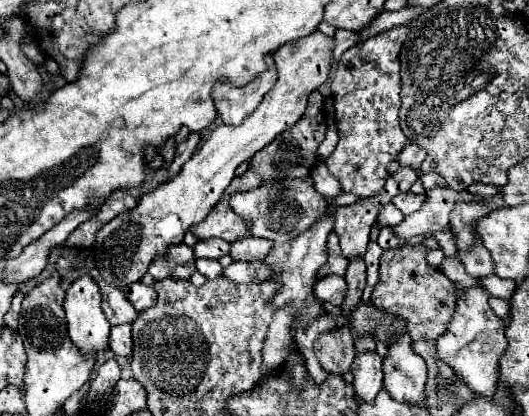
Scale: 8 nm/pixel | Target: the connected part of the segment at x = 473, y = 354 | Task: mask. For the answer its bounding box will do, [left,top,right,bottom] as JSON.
[437,287,507,395]

